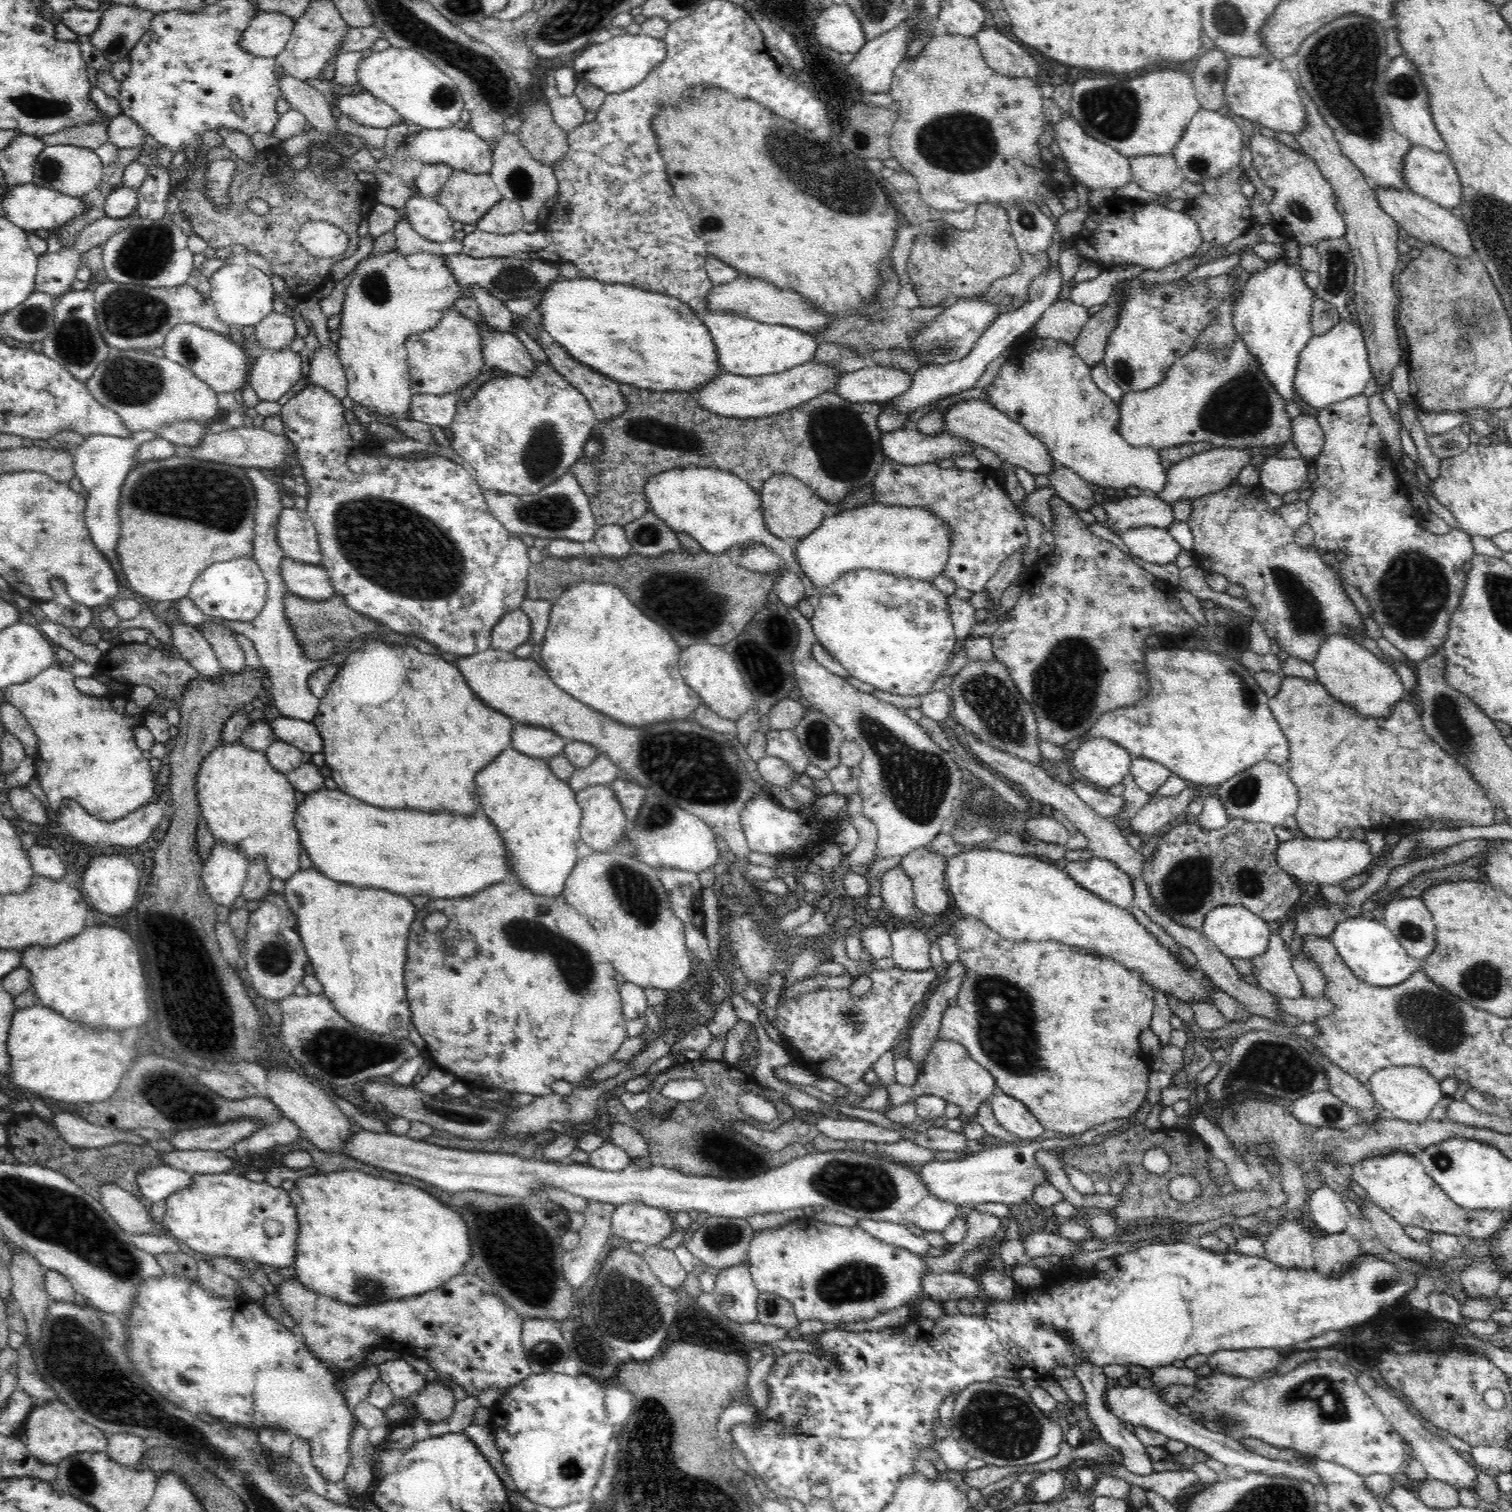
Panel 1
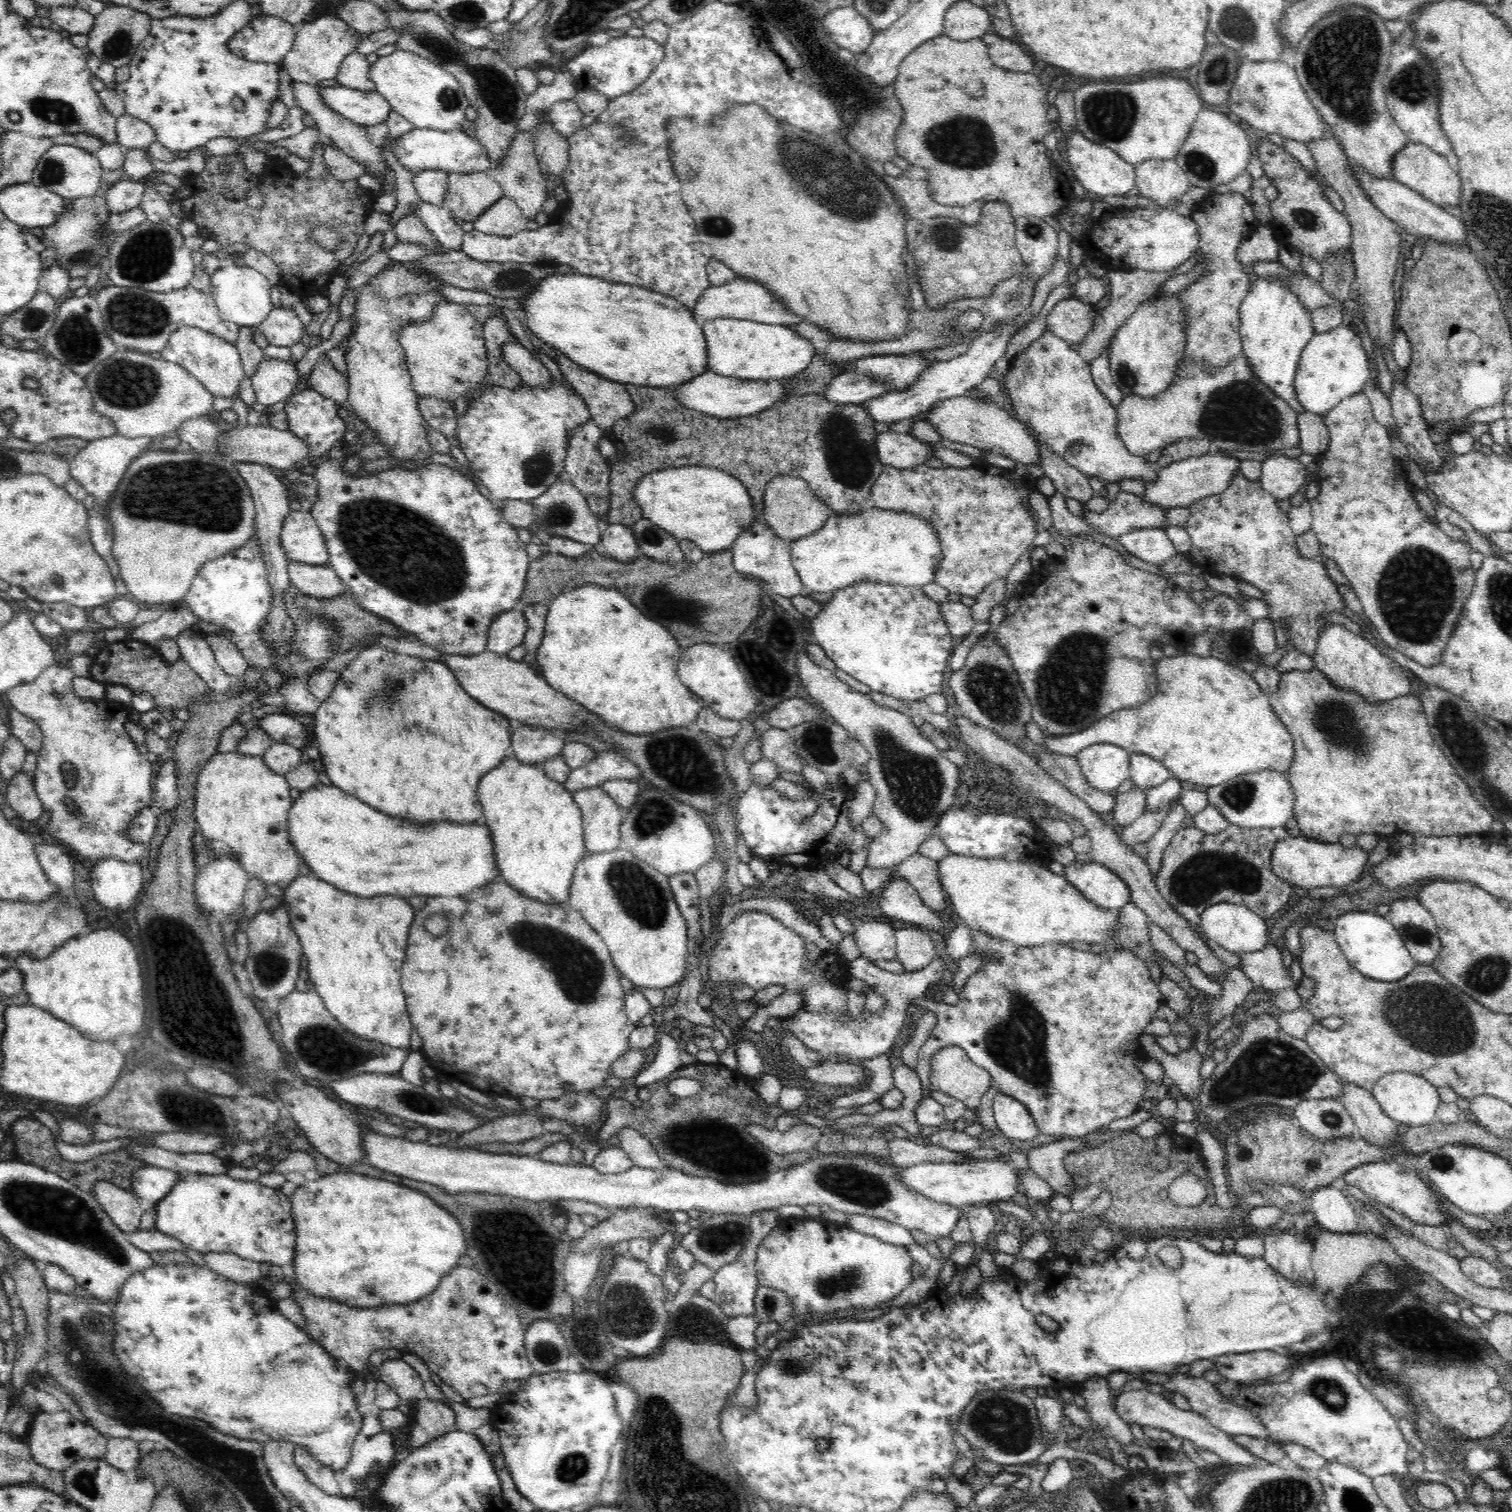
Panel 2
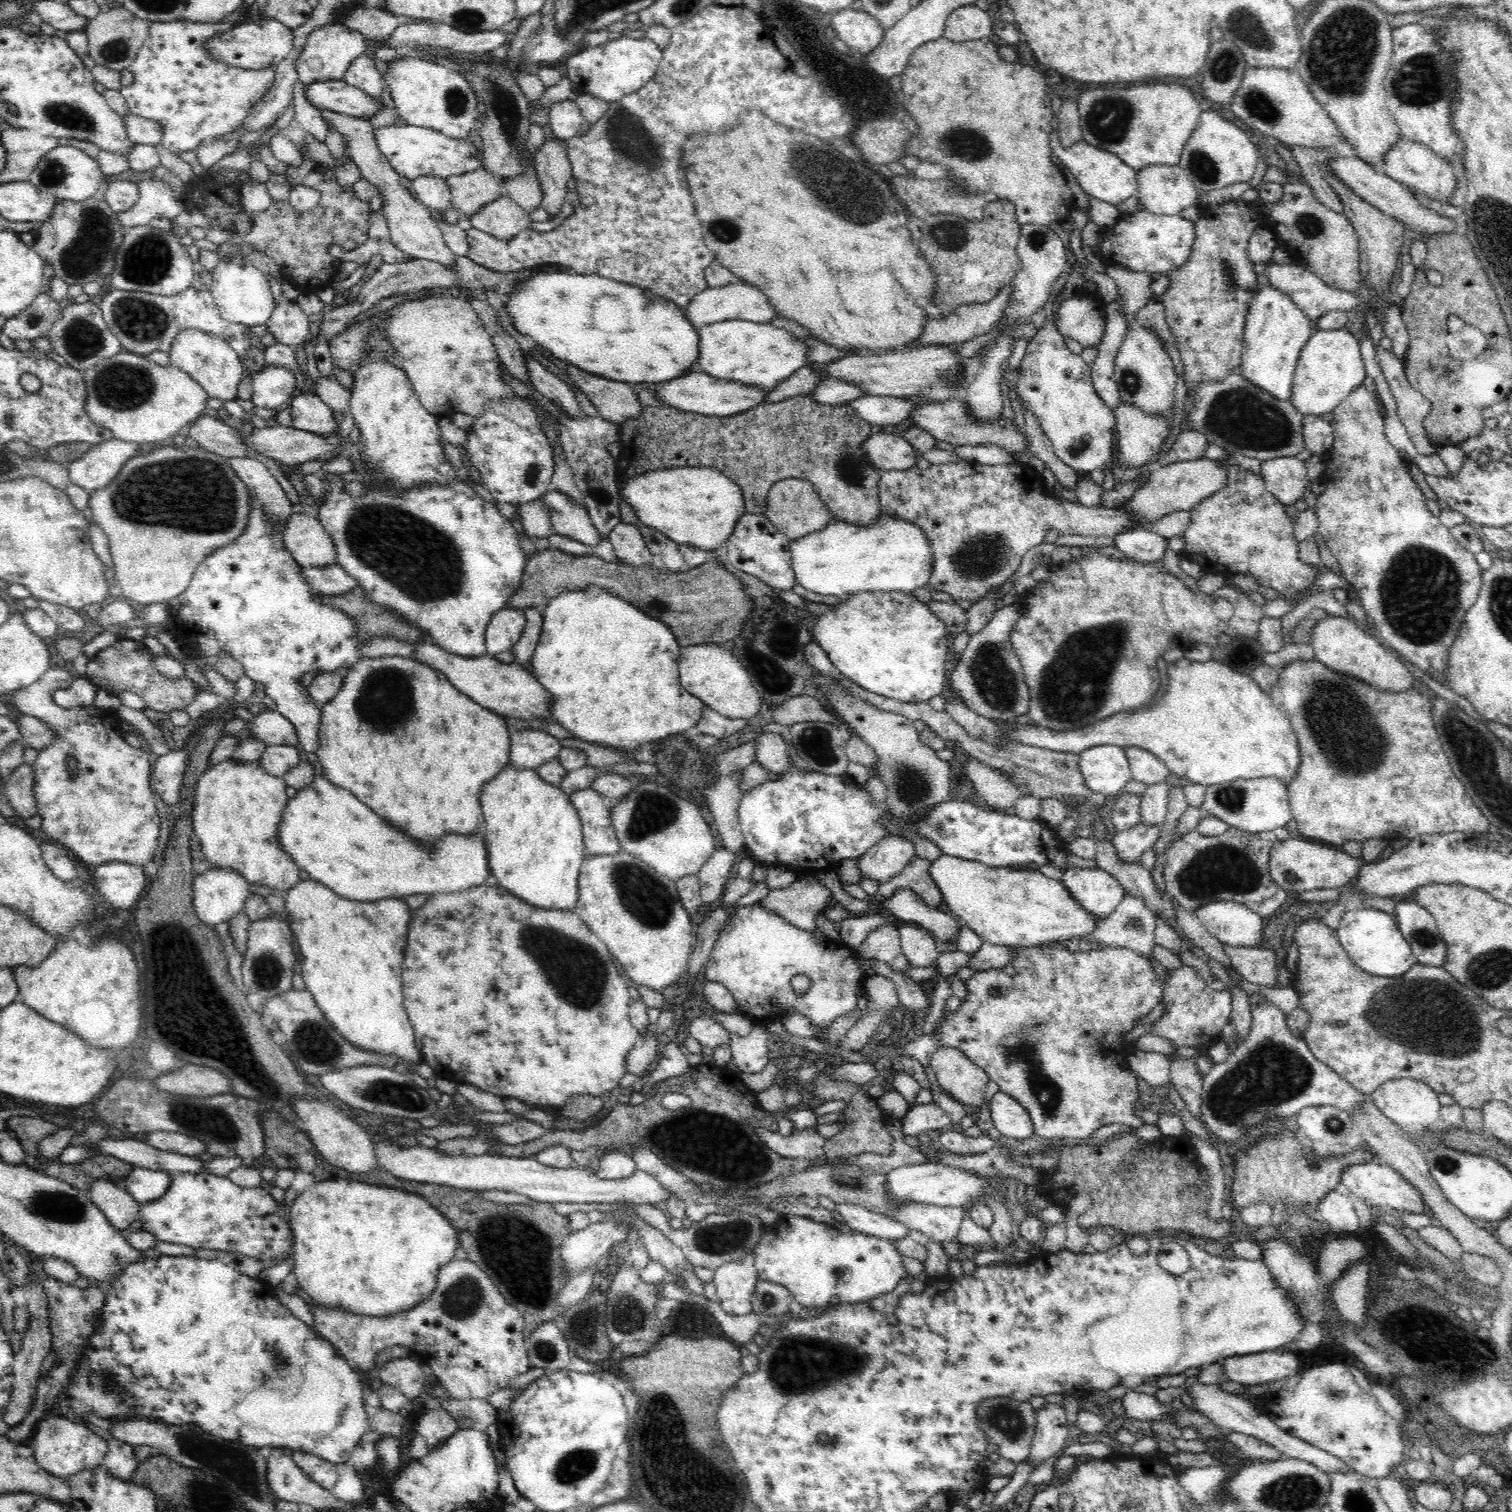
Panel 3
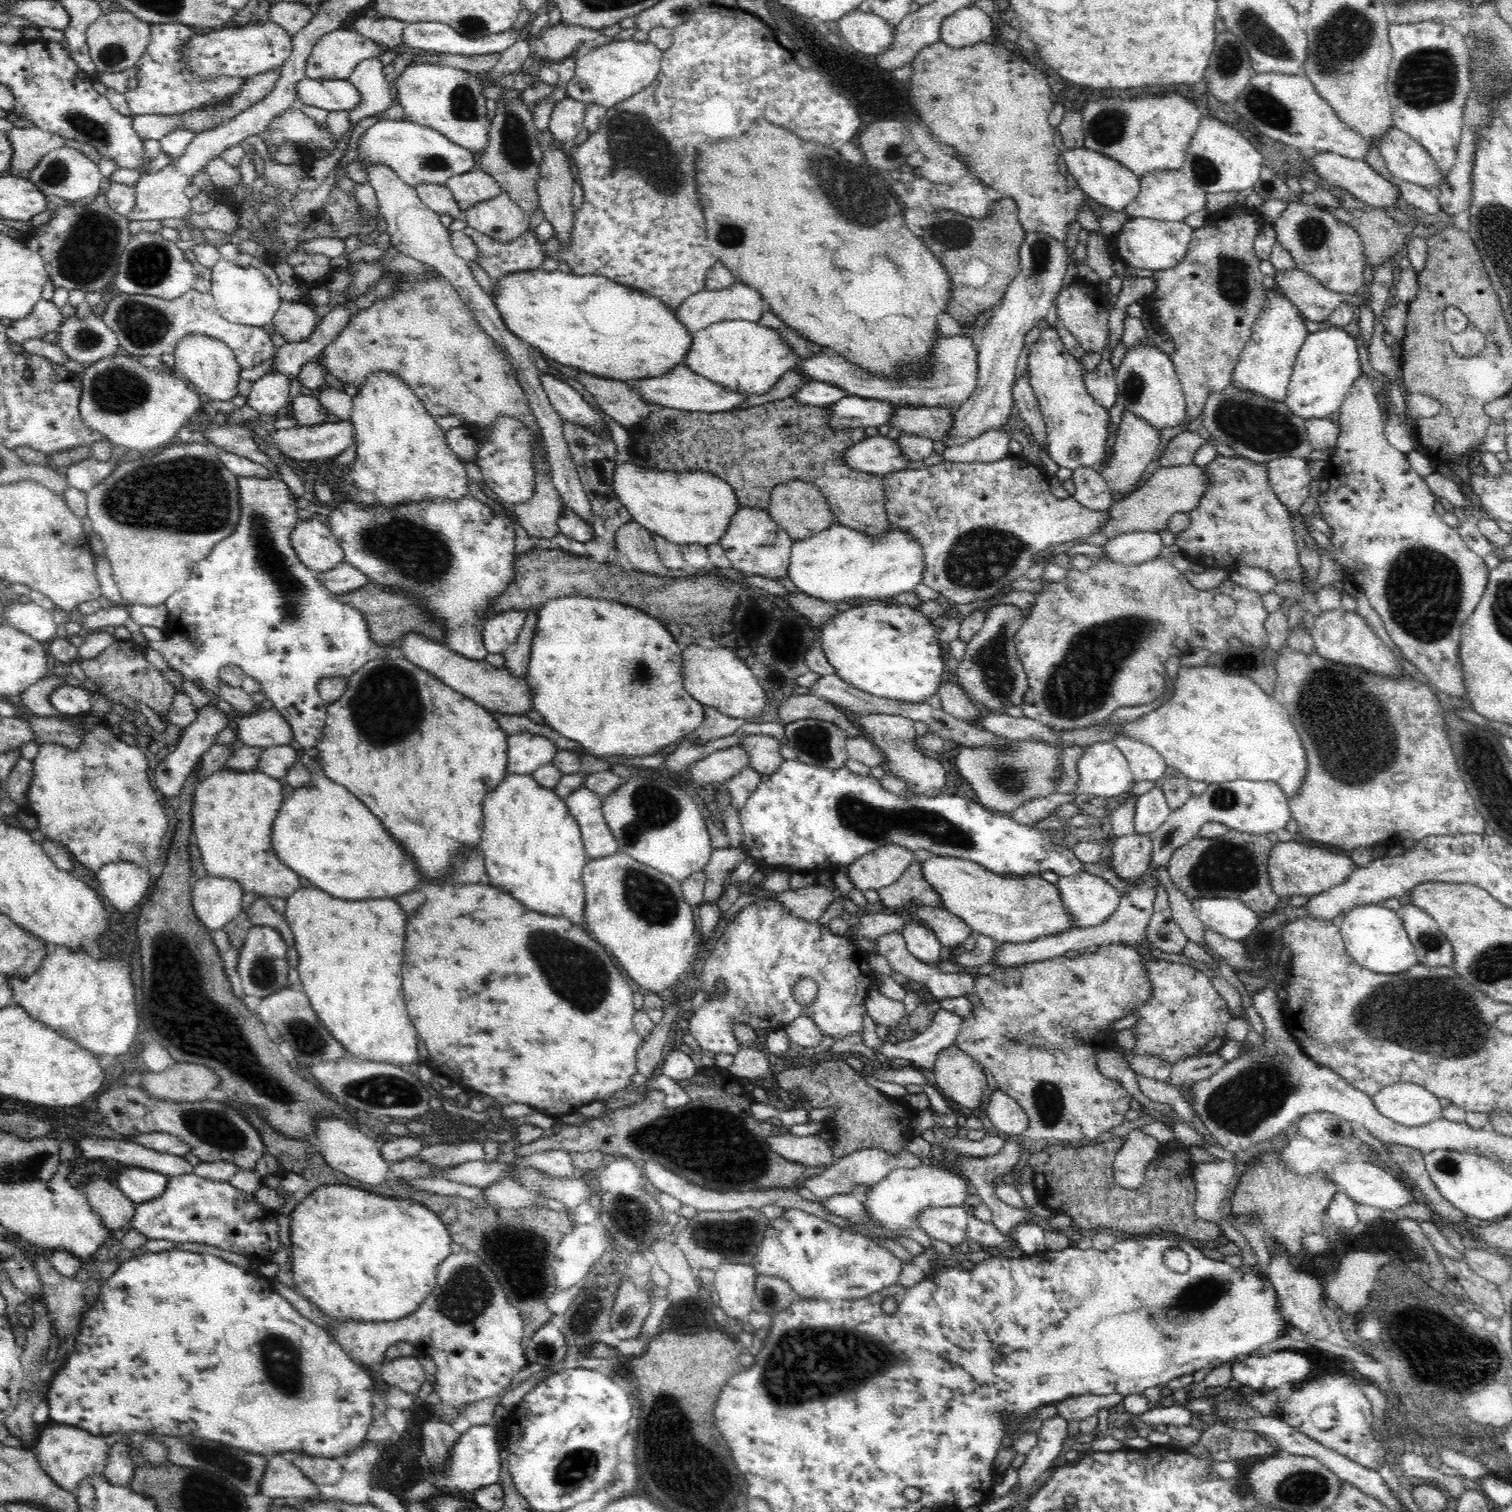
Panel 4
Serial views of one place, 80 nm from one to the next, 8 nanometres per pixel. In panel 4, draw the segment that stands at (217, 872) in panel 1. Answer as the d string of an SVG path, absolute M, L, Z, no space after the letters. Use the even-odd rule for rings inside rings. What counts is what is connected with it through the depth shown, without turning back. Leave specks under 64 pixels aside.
M207 874L204 878L193 880L192 905L199 922L208 930L223 929L242 912L244 891L235 880L216 878Z

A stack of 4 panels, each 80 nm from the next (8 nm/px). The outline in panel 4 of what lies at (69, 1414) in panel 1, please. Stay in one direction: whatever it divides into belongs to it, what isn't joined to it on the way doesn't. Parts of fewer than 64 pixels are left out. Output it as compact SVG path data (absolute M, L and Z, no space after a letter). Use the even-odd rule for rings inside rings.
M54 1422L38 1434L34 1452L40 1466L58 1486L76 1493L84 1478L88 1478L90 1474L103 1474L109 1448L102 1437L96 1437L75 1426Z

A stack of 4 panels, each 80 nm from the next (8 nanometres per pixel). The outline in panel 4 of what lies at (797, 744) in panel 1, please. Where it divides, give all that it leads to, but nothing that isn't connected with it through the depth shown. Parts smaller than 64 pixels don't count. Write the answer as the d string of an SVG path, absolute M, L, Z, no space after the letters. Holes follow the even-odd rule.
M764 734L744 735L739 740L741 746L749 756L749 766L760 774L771 775L784 760L780 755L780 746L784 741Z

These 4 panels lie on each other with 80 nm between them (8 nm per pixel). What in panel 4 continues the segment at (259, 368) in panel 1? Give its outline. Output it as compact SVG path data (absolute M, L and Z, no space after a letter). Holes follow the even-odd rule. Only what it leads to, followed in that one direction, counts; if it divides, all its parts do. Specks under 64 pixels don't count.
M270 372L255 380L247 396L247 405L261 416L274 416L287 407L292 396L289 394L291 377L279 372Z

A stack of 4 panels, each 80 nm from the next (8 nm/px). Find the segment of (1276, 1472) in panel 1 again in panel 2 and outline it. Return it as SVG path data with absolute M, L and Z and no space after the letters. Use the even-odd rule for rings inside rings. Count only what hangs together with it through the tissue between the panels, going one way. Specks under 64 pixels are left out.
M1146 1389L1132 1390L1130 1392L1122 1390L1119 1393L1114 1393L1114 1402L1117 1414L1128 1424L1138 1424L1142 1428L1152 1426L1159 1430L1166 1430L1178 1439L1192 1441L1196 1449L1205 1449L1216 1453L1220 1459L1223 1459L1229 1465L1239 1464L1247 1467L1256 1467L1266 1464L1238 1445L1231 1435L1212 1426L1205 1417L1198 1415L1195 1411L1176 1408L1172 1401L1166 1400L1162 1395L1152 1394Z

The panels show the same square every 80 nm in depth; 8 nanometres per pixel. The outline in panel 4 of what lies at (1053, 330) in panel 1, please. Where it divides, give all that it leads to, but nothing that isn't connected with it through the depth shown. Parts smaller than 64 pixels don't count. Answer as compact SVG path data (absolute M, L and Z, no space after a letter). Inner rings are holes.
M1076 276L1073 283L1066 284L1058 293L1056 306L1059 322L1078 340L1085 352L1094 352L1101 356L1108 346L1110 336L1108 327L1110 304L1104 300L1099 287Z

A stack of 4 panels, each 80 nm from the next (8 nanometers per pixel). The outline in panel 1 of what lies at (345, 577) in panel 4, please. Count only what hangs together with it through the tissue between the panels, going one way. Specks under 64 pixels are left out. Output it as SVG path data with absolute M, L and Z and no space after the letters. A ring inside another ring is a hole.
M285 557L280 569L290 593L317 601L335 594L328 571L322 565L310 565Z

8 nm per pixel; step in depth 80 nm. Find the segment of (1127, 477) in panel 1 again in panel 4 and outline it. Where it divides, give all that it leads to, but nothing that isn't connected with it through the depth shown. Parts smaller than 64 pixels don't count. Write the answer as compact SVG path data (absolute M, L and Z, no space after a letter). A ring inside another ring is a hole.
M1053 328L1042 330L1039 339L1029 348L1028 381L1038 397L1048 438L1048 455L1062 468L1073 471L1080 467L1102 464L1109 436L1110 415L1088 392L1083 381L1086 368L1066 350L1060 334Z

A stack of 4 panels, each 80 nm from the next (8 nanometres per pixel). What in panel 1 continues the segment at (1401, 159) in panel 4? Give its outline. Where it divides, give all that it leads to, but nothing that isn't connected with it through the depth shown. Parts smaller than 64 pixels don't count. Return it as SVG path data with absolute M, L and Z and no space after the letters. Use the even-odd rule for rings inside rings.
M1412 145L1403 158L1403 177L1416 194L1435 202L1444 209L1458 208L1463 194L1461 182L1447 151L1436 152L1425 146Z

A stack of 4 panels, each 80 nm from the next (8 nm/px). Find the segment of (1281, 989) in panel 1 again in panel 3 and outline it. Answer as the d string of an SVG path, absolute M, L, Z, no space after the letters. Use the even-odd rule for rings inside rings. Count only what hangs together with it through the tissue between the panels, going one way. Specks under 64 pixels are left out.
M1222 943L1222 949L1230 957L1230 968L1237 970L1247 985L1252 988L1277 984L1278 954L1264 948L1235 948Z

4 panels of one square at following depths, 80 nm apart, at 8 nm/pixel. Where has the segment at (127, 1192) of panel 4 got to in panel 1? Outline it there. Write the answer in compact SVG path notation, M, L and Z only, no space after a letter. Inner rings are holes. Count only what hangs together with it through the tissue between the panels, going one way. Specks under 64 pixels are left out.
M168 1165L148 1167L138 1174L137 1184L143 1198L148 1198L153 1204L160 1204L176 1190L190 1186L192 1175Z

